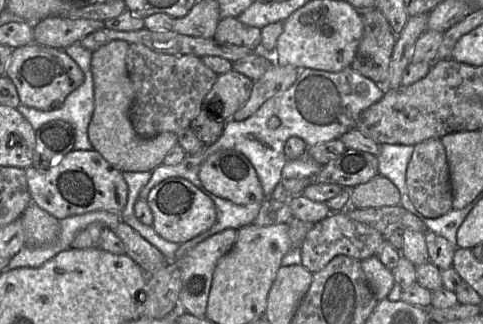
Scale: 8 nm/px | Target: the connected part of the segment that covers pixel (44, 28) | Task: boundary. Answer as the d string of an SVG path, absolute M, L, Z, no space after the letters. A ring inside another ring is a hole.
M50 16L33 24L34 43L65 49L86 35L104 28L103 21Z

